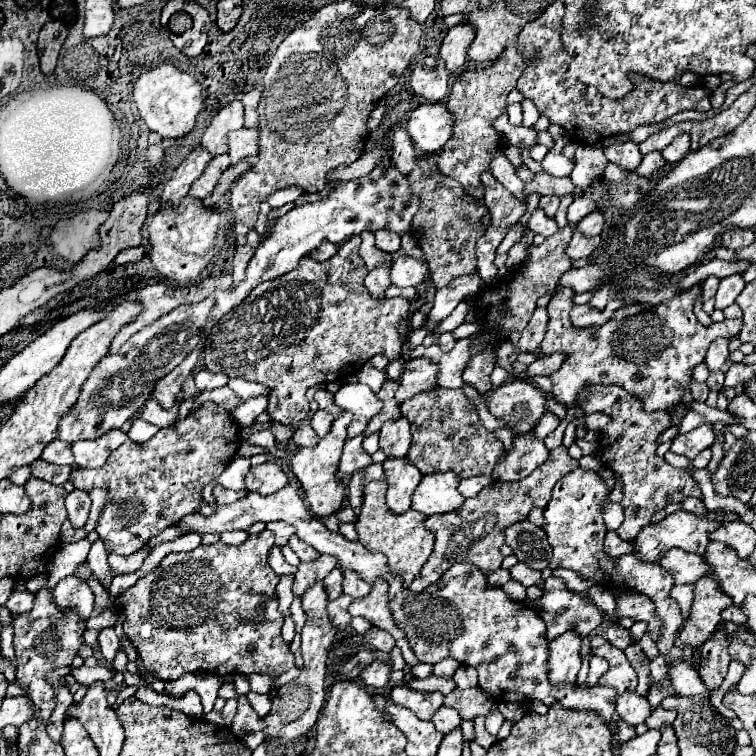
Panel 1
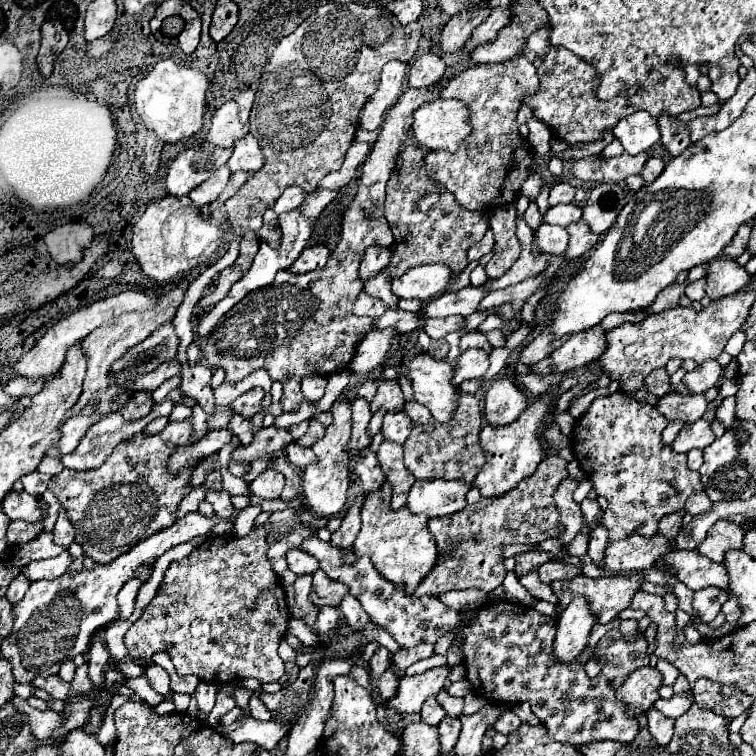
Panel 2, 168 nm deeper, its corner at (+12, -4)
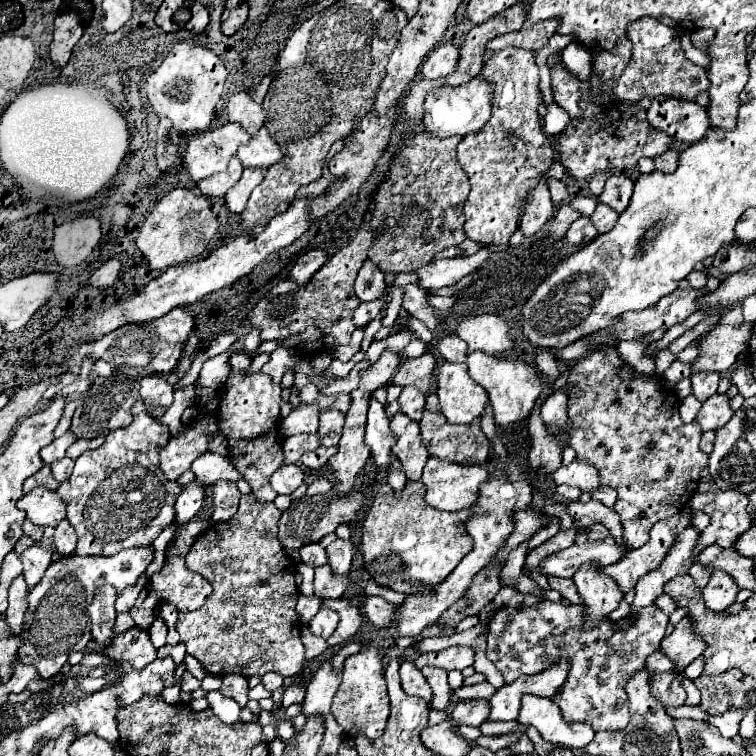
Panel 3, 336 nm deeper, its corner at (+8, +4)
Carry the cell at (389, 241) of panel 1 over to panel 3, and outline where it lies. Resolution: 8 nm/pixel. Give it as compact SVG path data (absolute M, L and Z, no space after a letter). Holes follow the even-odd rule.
M366 260L364 266L360 268L358 272L358 278L356 278L356 296L362 300L362 302L370 302L378 296L384 294L384 274L380 272L378 264L374 264L372 260Z

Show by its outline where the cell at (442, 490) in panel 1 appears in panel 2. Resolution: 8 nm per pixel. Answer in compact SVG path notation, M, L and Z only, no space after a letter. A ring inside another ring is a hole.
M416 480L408 496L408 508L414 514L448 516L466 506L466 494L472 488L464 480Z

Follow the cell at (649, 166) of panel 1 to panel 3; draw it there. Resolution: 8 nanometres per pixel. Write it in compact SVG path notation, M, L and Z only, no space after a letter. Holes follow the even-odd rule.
M666 150L664 154L654 158L654 166L656 166L656 170L660 170L664 174L672 174L676 170L676 160L678 160L678 152L676 150Z

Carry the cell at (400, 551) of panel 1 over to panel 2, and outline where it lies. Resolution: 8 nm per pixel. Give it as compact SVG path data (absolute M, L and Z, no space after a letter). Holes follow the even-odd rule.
M384 486L380 492L370 492L362 506L362 530L352 546L356 556L370 556L374 568L392 584L404 584L412 594L420 580L434 568L438 548L434 536L428 532L428 516L412 514L408 506L400 510L388 508L392 488Z

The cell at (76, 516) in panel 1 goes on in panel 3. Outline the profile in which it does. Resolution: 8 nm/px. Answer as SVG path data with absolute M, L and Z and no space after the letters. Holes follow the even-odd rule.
M62 520L56 526L54 544L56 544L56 552L58 554L70 556L74 552L74 548L76 548L76 532L74 532L74 528L72 528L72 524L68 520Z

